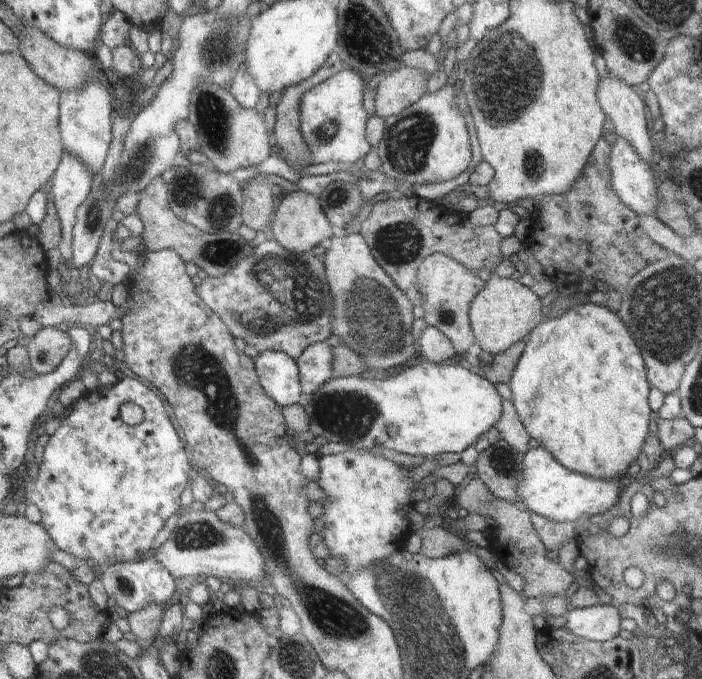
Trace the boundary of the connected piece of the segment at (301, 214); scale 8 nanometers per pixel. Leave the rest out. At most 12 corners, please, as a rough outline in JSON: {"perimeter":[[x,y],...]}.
{"perimeter":[[286,191],[270,224],[274,238],[302,254],[332,237],[314,195]]}

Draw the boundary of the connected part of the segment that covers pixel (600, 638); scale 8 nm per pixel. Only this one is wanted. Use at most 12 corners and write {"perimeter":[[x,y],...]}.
{"perimeter":[[570,607],[570,632],[590,641],[618,636],[616,607]]}

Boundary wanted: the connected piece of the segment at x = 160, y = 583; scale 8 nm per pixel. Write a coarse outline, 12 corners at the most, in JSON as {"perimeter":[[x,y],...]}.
{"perimeter":[[152,556],[106,567],[108,594],[130,613],[168,605],[177,580]]}

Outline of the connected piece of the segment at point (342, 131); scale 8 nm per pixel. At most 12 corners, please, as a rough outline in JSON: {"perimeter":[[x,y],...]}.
{"perimeter":[[352,68],[302,94],[314,163],[370,152],[362,78]]}

